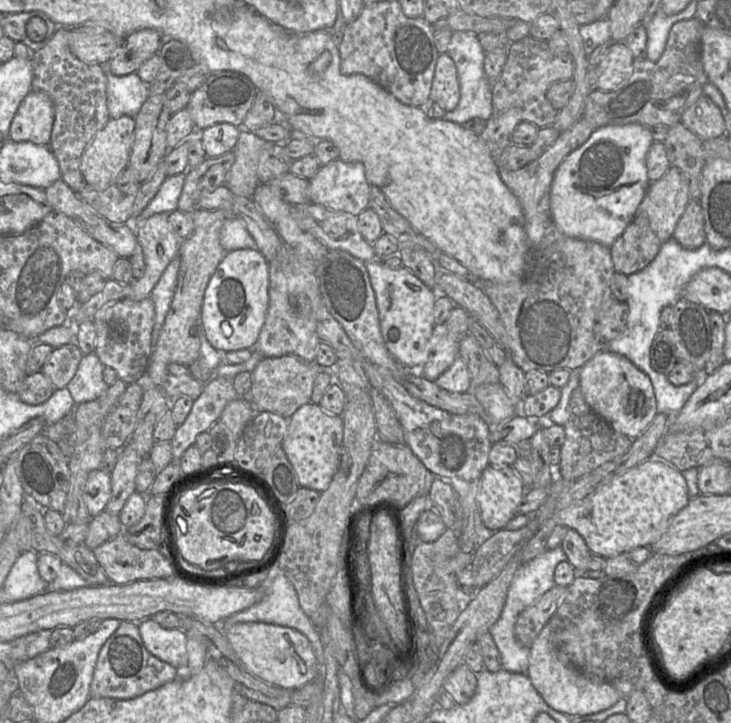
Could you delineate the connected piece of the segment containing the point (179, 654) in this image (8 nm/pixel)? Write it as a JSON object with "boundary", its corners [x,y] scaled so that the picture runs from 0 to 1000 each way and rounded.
{"boundary":[[[207,855],[189,862],[200,898],[223,916],[244,925],[254,909],[256,877],[249,870],[226,870]]]}

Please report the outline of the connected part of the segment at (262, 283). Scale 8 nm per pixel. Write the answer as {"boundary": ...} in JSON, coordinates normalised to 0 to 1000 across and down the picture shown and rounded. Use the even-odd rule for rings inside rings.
{"boundary":[[[350,342],[308,351],[285,390],[275,426],[280,465],[295,484],[346,484],[367,429],[367,398],[368,362]]]}

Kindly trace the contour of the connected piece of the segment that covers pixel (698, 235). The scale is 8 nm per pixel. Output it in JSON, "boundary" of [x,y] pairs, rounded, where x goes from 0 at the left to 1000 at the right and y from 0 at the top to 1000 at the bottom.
{"boundary":[[[945,275],[919,328],[937,344],[949,346],[966,335],[962,292],[955,275]]]}

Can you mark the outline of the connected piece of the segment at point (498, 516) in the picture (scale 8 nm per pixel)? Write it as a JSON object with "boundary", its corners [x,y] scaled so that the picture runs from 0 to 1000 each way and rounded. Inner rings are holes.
{"boundary":[[[668,643],[657,660],[651,686],[658,719],[663,729],[674,736],[689,732],[706,712],[718,680],[720,675],[700,645]]]}

